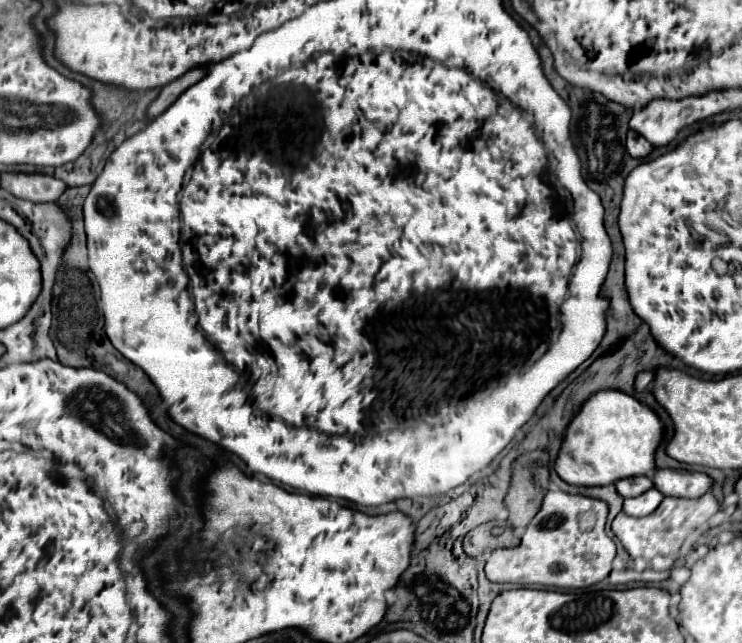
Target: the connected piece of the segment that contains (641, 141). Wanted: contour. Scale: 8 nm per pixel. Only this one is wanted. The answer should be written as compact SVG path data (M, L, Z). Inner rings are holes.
M632 131L628 133L626 149L628 149L630 157L634 157L634 159L642 159L642 157L648 157L652 153L652 145L644 137L640 137L640 135L632 133Z

